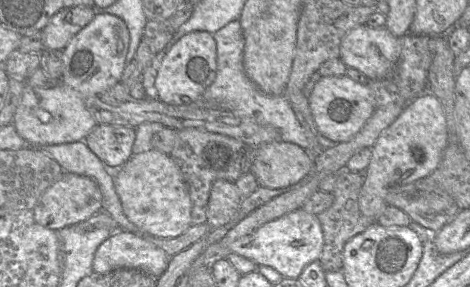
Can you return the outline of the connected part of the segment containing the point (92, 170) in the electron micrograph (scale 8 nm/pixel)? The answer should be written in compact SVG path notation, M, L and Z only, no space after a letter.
M84 140L42 145L36 148L57 161L64 172L93 179L102 193L102 210L118 223L120 229L140 233L123 212L122 204L115 190L114 179L105 171L103 162L89 149Z

